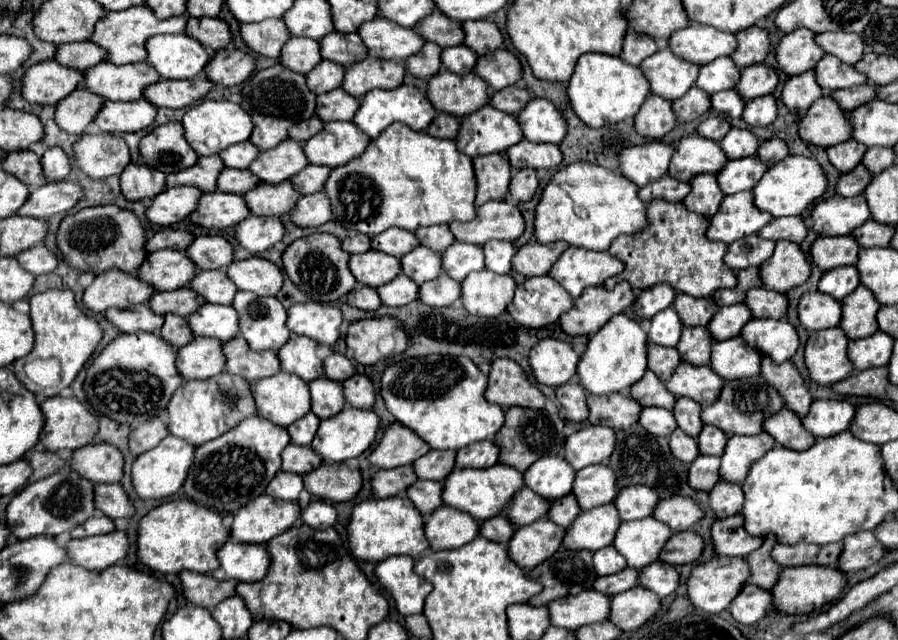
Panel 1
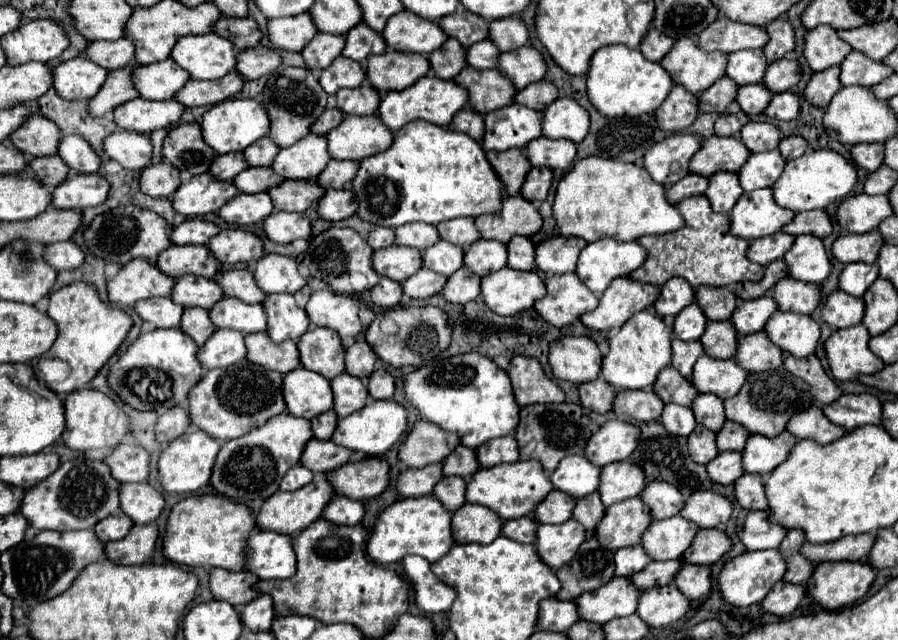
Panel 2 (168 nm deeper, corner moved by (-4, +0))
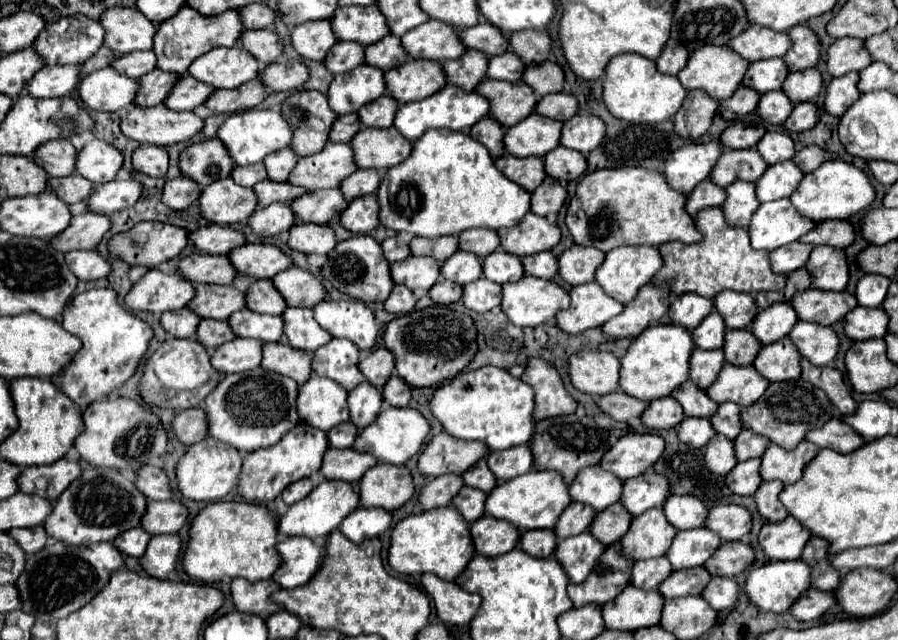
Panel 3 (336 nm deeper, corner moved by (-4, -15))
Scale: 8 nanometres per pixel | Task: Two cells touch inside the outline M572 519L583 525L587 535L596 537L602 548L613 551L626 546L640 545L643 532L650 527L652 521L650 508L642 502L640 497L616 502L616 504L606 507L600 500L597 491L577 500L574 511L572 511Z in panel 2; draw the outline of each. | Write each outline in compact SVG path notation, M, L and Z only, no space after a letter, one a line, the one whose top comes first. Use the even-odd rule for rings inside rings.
M597 491L579 498L575 504L574 511L572 511L572 519L583 525L587 535L594 533L604 515L606 515L606 505L600 500Z
M635 497L606 507L606 515L590 536L596 537L602 548L617 551L618 548L640 545L643 532L650 527L651 521L650 508L642 502L640 497Z

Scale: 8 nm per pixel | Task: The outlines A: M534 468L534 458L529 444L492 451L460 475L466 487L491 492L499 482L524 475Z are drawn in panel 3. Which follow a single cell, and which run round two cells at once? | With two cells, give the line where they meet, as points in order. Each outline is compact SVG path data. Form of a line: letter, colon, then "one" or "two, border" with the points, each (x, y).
A: two, border (486, 458), (487, 467), (499, 481)

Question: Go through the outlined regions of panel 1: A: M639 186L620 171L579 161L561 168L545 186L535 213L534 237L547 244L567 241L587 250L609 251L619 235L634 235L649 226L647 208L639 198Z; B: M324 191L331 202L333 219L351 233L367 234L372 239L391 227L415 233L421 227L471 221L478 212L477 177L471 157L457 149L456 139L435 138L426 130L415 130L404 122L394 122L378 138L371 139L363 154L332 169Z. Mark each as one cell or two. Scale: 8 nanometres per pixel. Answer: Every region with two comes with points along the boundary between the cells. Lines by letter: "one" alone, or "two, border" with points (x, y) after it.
A: one
B: one

